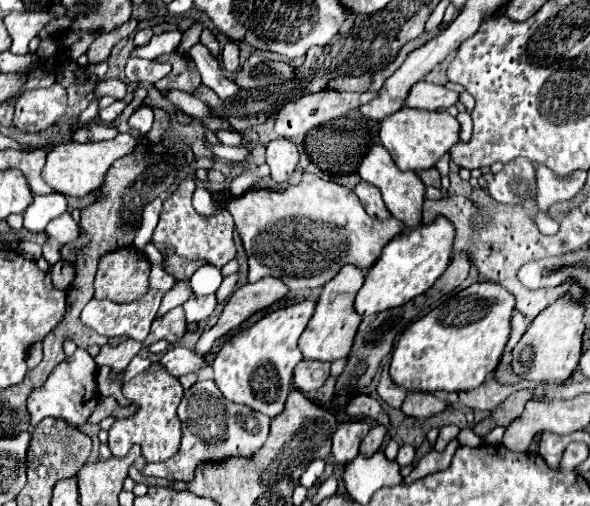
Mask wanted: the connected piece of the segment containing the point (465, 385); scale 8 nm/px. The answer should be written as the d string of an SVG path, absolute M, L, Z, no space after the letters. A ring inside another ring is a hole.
M476 282L410 324L392 350L390 378L418 392L464 392L478 388L500 362L510 334L514 296L494 282Z

